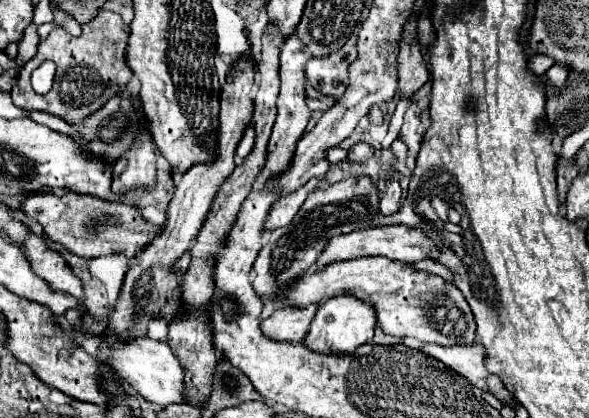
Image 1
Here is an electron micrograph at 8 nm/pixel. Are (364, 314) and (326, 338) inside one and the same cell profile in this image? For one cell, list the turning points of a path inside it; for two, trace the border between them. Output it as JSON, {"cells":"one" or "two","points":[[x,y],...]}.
{"cells":"one","points":[[341,330]]}

